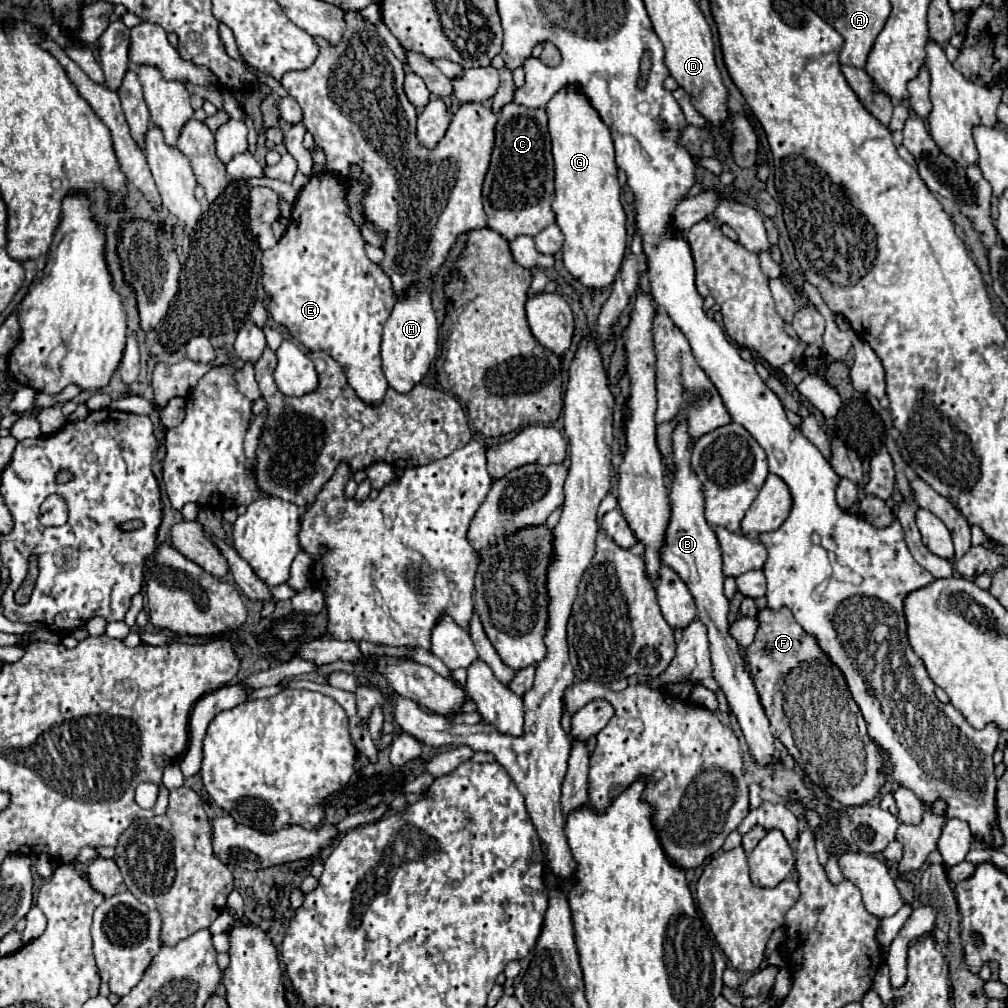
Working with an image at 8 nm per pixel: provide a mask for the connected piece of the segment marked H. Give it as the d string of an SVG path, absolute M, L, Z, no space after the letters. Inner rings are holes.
M426 285L412 287L406 291L406 299L396 301L390 319L386 321L382 335L382 371L386 375L388 385L398 393L410 393L414 385L422 381L428 373L438 351L438 323L432 309L430 295Z

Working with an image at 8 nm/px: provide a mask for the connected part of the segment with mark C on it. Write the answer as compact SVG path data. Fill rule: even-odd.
M508 103L502 107L500 119L496 123L492 161L482 189L482 203L488 215L488 227L498 231L506 241L512 241L520 235L534 237L544 227L554 223L554 213L550 207L552 201L554 201L554 159L552 159L552 143L548 133L546 109L528 109L516 103Z

